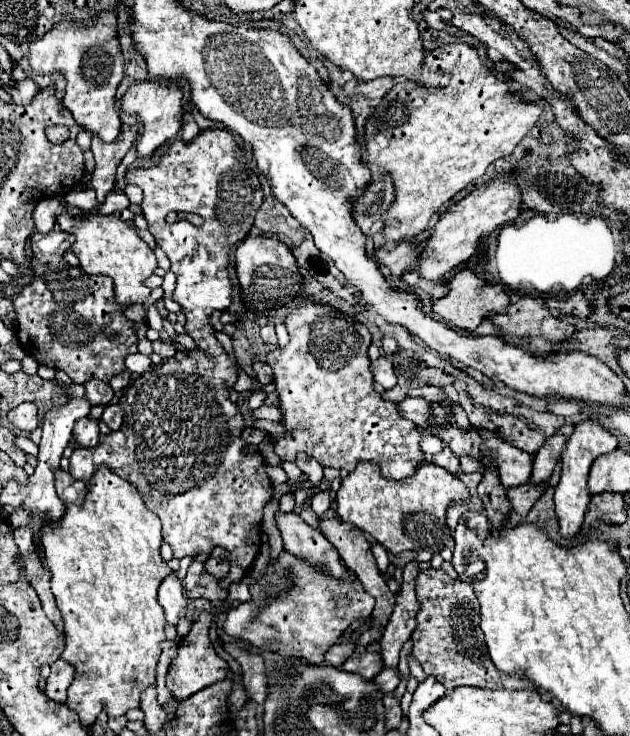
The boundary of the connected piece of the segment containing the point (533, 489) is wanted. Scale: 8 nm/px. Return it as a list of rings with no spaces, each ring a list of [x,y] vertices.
[[[522,484],[518,488],[508,488],[506,498],[510,500],[512,510],[524,518],[528,514],[528,510],[532,508],[532,504],[542,496],[542,492],[544,492],[544,484],[542,486]]]

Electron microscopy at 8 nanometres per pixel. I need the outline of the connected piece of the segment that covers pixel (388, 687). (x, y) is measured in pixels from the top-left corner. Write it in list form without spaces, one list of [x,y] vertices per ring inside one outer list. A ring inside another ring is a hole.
[[[384,668],[378,676],[374,676],[372,682],[374,682],[378,688],[382,688],[384,694],[392,694],[394,688],[400,684],[400,676],[398,676],[398,670]]]

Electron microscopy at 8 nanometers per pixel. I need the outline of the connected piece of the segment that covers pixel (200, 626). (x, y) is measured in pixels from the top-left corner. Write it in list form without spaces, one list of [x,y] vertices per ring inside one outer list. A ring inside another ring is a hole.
[[[206,612],[200,614],[200,618],[192,626],[192,630],[178,644],[178,654],[172,660],[168,676],[166,676],[166,686],[176,696],[176,700],[184,700],[184,698],[192,696],[194,692],[226,678],[226,662],[216,654],[212,642],[208,640],[210,622],[212,622],[212,614],[206,614]]]

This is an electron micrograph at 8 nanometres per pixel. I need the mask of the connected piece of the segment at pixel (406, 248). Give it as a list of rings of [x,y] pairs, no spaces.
[[[398,244],[394,250],[390,252],[374,252],[374,258],[378,260],[378,264],[382,264],[384,268],[390,270],[392,280],[398,280],[406,270],[414,270],[418,264],[418,246],[416,244]]]

